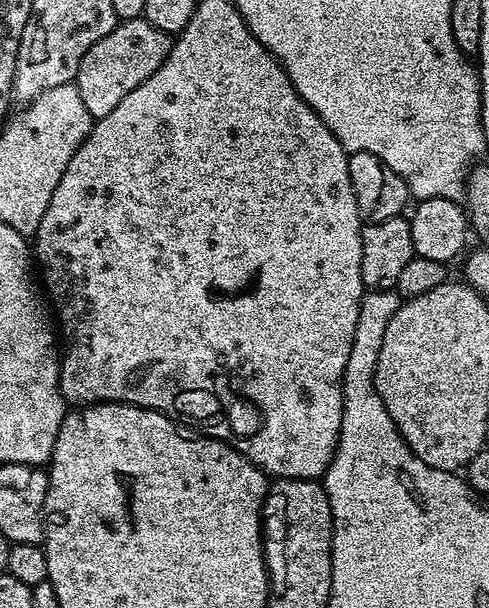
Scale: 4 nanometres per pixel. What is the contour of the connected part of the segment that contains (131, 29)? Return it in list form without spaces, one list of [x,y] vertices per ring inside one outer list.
[[[143,16],[140,18],[127,18],[118,21],[103,40],[91,44],[87,48],[87,56],[79,64],[79,72],[75,79],[75,85],[79,96],[83,96],[83,105],[93,119],[99,119],[107,116],[107,112],[112,112],[147,76],[152,76],[167,60],[167,56],[173,47],[173,38],[164,34],[155,24],[151,24]]]

